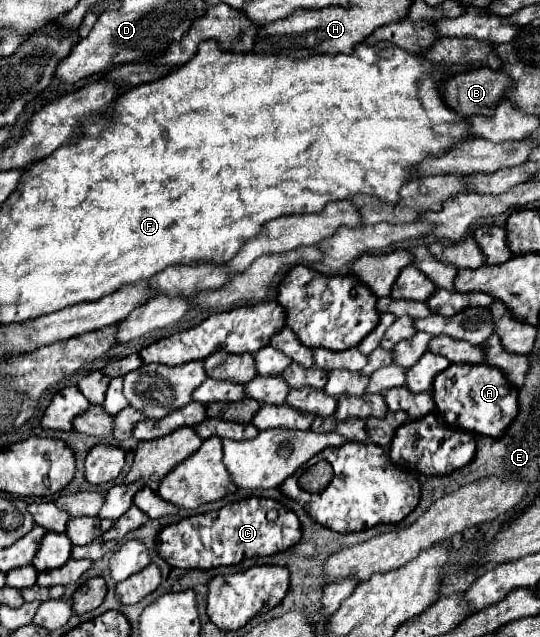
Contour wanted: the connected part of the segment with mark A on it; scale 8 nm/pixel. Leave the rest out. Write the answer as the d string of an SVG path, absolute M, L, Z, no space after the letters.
M450 364L434 378L432 398L446 424L492 438L500 438L518 414L518 388L510 384L500 368L488 364Z

